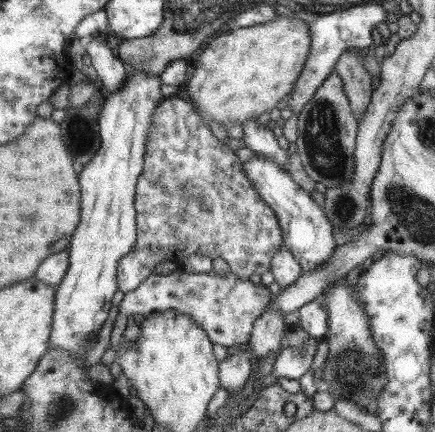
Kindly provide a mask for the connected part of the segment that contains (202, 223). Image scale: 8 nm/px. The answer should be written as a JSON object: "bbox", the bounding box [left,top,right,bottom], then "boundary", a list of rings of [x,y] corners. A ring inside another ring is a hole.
{"bbox":[116,94,283,293],"boundary":[[[176,94],[163,103],[157,106],[154,116],[152,117],[152,124],[149,127],[147,136],[146,156],[143,160],[143,171],[139,173],[138,183],[136,184],[136,195],[134,200],[134,208],[136,209],[136,243],[132,244],[132,251],[124,256],[119,261],[119,267],[116,269],[116,277],[118,277],[119,290],[122,293],[134,291],[140,284],[143,283],[148,276],[153,274],[153,270],[160,262],[170,261],[174,263],[181,263],[190,256],[204,256],[208,260],[222,259],[228,264],[230,274],[239,277],[240,279],[248,280],[250,275],[262,275],[269,272],[271,269],[271,260],[275,256],[278,249],[282,246],[283,235],[279,226],[279,221],[272,209],[258,197],[258,193],[254,186],[249,182],[245,171],[243,170],[243,163],[234,154],[234,152],[224,143],[216,139],[216,137],[208,129],[207,122],[199,113],[196,113],[193,106],[188,102],[183,95]]]}

